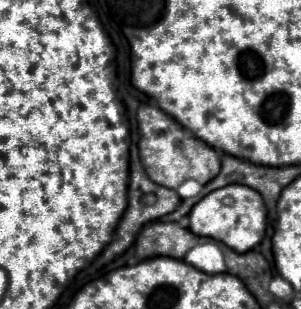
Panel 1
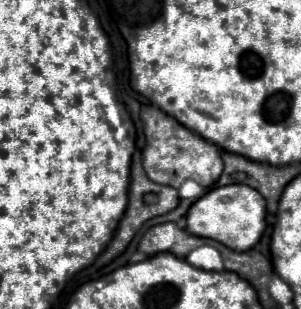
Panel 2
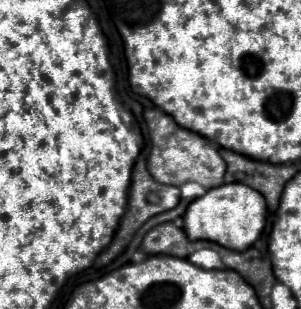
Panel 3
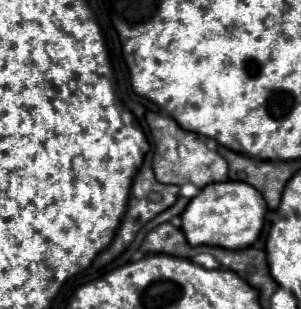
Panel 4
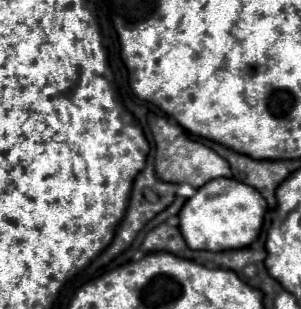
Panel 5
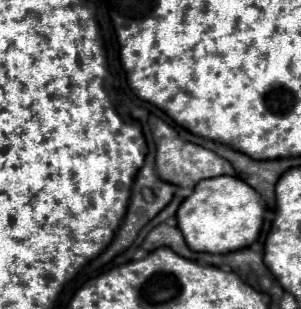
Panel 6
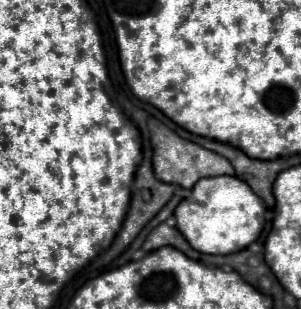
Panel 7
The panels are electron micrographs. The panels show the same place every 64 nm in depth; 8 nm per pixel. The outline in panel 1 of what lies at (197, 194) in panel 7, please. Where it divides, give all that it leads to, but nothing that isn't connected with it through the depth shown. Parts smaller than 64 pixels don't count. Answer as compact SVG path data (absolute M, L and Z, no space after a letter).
M230 184L206 194L198 204L194 204L188 218L190 230L194 234L220 240L236 252L252 250L262 240L266 230L266 206L262 202L262 196L250 186L242 184Z

